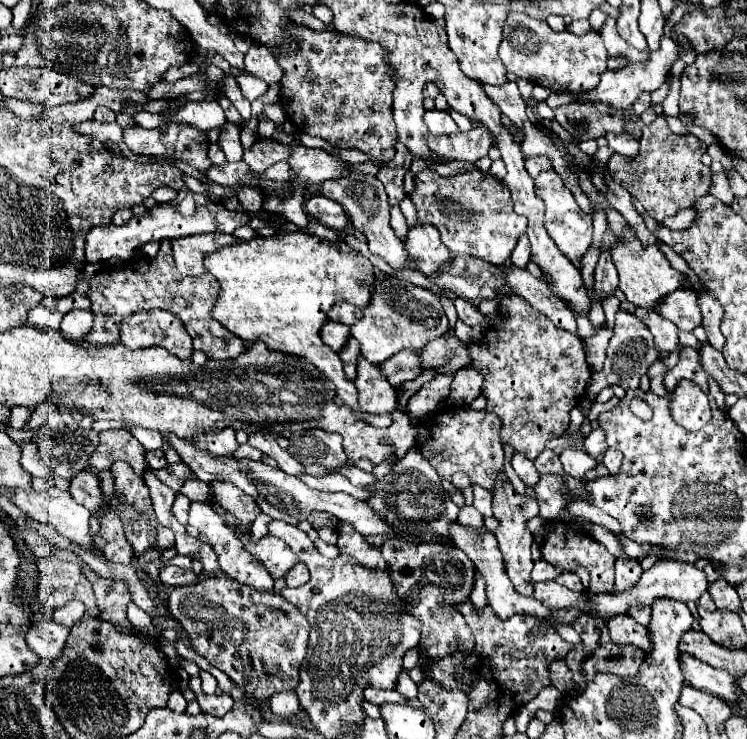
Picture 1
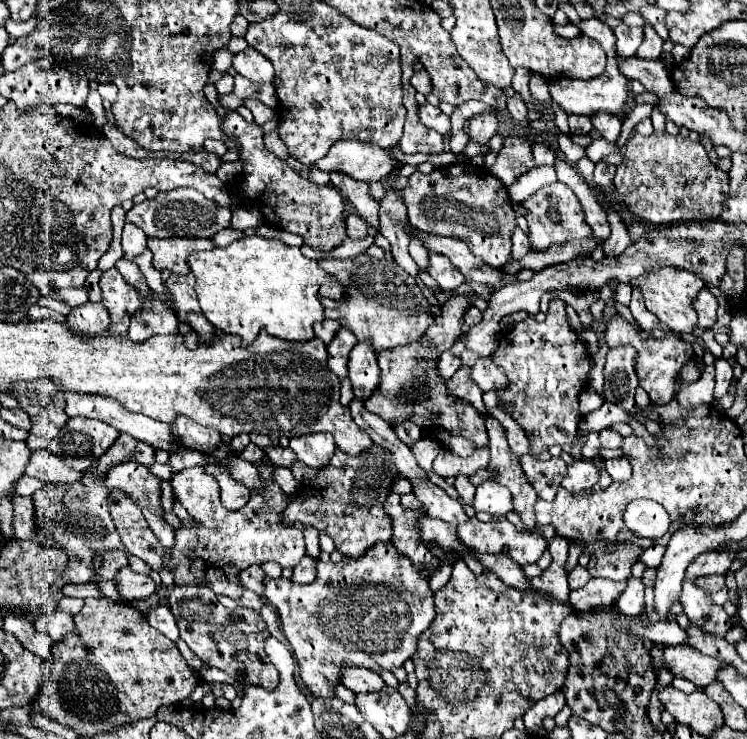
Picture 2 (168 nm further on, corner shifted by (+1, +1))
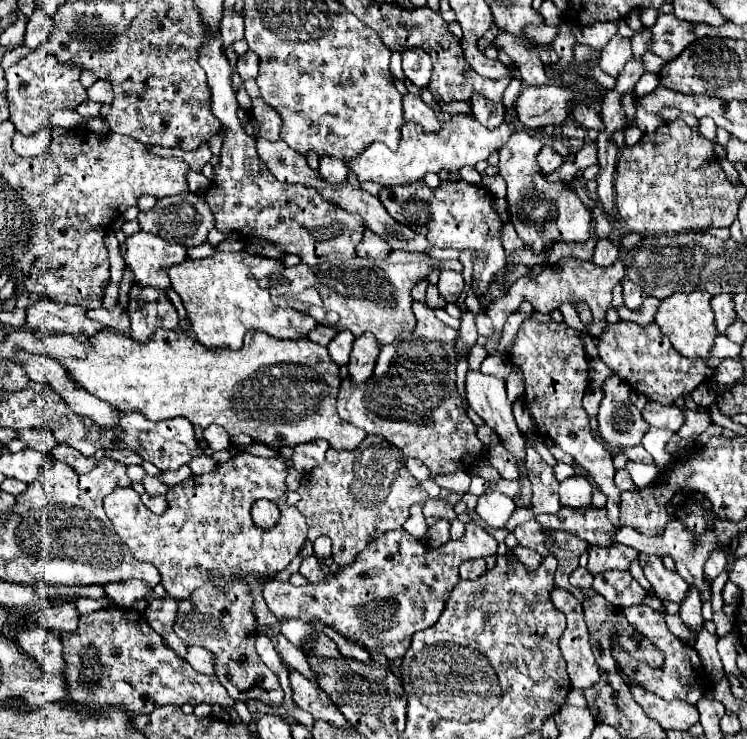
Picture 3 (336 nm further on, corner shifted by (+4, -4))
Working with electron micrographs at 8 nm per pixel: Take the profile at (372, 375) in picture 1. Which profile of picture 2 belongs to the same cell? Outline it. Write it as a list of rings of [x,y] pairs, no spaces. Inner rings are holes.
[[[357,343],[349,355],[349,379],[357,399],[365,401],[379,389],[381,369],[377,365],[377,355],[367,347],[367,343]]]

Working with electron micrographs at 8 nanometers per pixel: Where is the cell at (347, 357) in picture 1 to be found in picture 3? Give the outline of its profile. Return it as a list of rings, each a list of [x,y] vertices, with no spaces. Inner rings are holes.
[[[344,330],[344,332],[338,332],[336,338],[328,344],[332,360],[336,360],[340,366],[344,366],[348,362],[348,356],[352,352],[352,340],[354,340],[352,332]]]

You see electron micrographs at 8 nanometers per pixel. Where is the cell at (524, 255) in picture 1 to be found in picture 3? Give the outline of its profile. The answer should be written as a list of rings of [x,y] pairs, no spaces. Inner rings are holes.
[[[506,222],[502,226],[502,246],[504,246],[506,252],[514,252],[516,248],[522,248],[524,246],[524,242],[518,238],[516,230],[512,228],[512,222]]]

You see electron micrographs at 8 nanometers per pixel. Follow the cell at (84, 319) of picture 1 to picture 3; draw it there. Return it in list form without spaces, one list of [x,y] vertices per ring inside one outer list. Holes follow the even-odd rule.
[[[116,304],[112,308],[96,308],[88,310],[88,318],[102,322],[112,332],[128,332],[130,330],[130,316],[124,304]]]

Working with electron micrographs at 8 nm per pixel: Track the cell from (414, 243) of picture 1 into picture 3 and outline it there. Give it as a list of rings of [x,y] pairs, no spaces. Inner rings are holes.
[[[444,270],[440,272],[440,280],[438,280],[438,290],[440,290],[440,296],[446,300],[446,302],[458,302],[462,290],[464,290],[464,278],[460,272],[454,272],[454,270]]]

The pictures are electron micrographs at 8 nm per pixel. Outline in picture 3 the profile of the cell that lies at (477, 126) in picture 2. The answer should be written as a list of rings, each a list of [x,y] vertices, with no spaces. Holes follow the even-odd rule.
[[[474,94],[470,98],[470,104],[472,104],[472,110],[474,110],[478,122],[484,124],[486,128],[496,128],[506,120],[506,116],[504,116],[506,108],[502,102],[492,102],[492,100],[484,98],[482,94]]]

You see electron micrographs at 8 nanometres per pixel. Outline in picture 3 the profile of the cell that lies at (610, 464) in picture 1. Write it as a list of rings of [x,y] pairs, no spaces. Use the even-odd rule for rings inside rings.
[[[616,470],[616,486],[622,490],[622,492],[636,492],[638,488],[636,488],[636,484],[632,482],[632,478],[630,478],[630,474],[628,474],[628,470]]]

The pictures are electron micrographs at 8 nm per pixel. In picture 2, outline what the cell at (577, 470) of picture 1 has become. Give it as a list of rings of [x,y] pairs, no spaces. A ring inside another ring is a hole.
[[[581,459],[567,467],[567,475],[563,477],[563,487],[567,487],[573,493],[579,493],[587,491],[597,481],[599,481],[599,469],[595,467],[595,463],[589,459]]]

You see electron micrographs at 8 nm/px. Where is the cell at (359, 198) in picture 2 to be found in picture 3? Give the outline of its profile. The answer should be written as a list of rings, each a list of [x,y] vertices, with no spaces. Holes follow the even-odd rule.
[[[322,156],[320,158],[320,174],[324,176],[324,180],[328,180],[330,184],[340,184],[346,180],[348,176],[348,168],[344,162],[332,158],[332,156]]]

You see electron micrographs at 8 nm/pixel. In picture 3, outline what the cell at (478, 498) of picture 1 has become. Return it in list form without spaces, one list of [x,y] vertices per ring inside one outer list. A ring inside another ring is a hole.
[[[488,490],[480,496],[476,512],[492,528],[502,528],[514,512],[514,502],[498,490]]]

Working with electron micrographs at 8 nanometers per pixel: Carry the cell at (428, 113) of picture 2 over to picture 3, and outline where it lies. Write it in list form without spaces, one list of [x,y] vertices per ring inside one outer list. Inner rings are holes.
[[[406,92],[402,96],[402,108],[404,108],[404,120],[406,122],[416,122],[422,128],[428,128],[428,132],[434,132],[440,128],[440,122],[430,106],[426,106],[418,96]]]

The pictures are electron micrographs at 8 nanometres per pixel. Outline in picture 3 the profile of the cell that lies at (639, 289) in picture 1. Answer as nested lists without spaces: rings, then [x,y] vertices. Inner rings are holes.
[[[696,290],[690,294],[672,294],[658,306],[654,322],[672,340],[674,348],[686,358],[700,358],[700,360],[710,358],[714,338],[718,336],[718,330],[714,324],[714,312],[710,308],[710,300],[712,300],[710,292]]]

